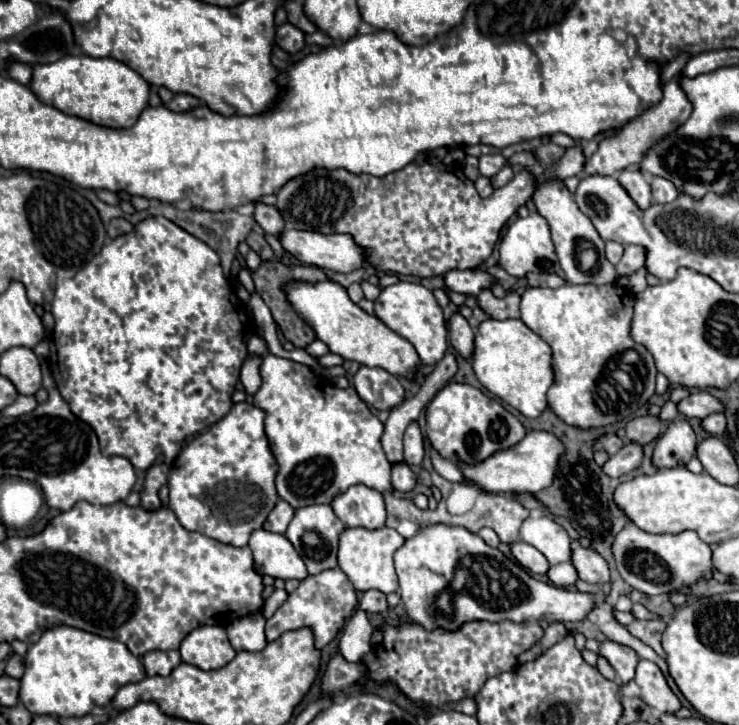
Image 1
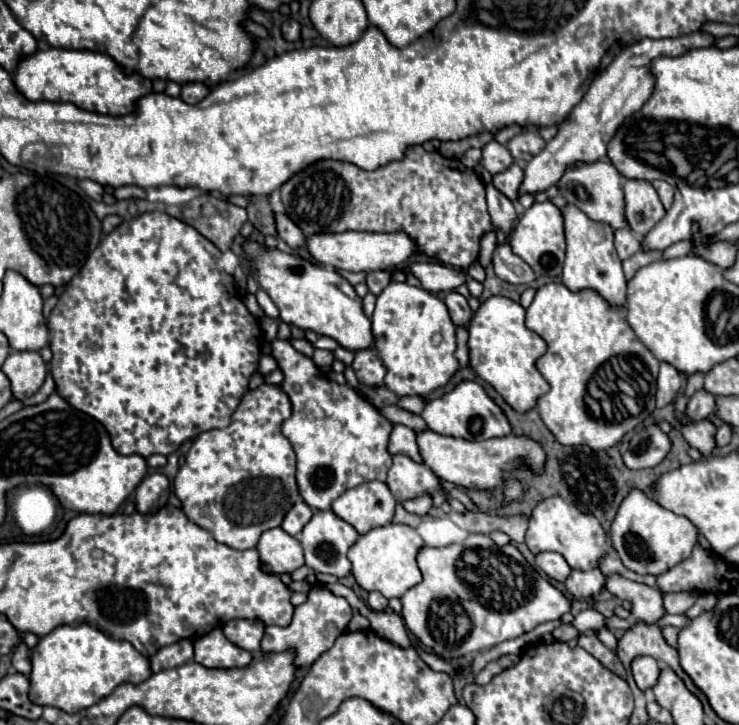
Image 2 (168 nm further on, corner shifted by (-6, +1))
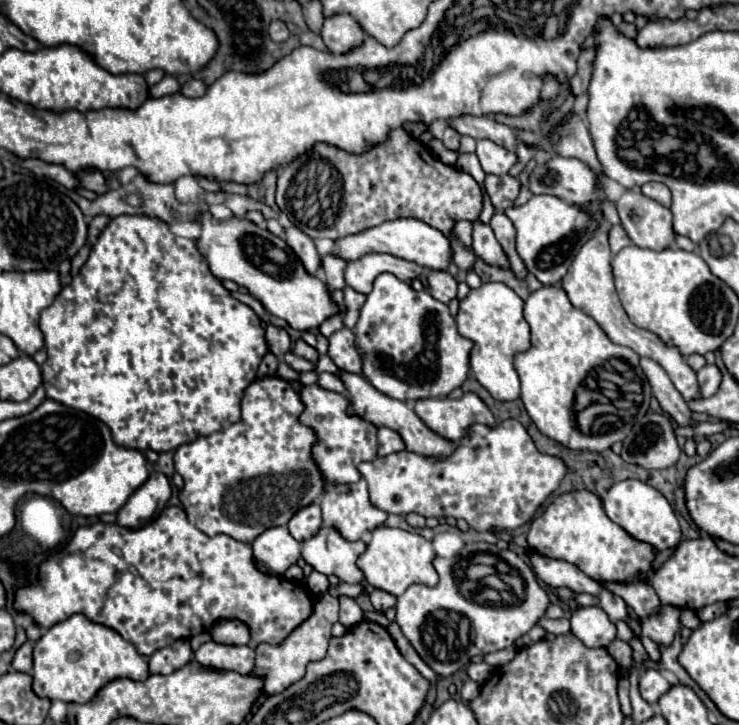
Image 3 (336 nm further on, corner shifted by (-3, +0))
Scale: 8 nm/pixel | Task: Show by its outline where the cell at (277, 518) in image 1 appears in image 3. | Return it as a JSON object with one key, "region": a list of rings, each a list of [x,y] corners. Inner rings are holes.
{"region":[[[316,502],[310,504],[310,508],[302,508],[302,512],[296,512],[288,522],[288,530],[298,542],[312,538],[320,528],[322,528],[322,512]]]}

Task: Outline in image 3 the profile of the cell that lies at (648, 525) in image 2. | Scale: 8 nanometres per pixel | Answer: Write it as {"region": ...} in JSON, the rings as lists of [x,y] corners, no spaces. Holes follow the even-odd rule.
{"region":[[[640,480],[616,482],[604,498],[604,510],[612,522],[620,524],[626,532],[630,532],[630,536],[652,544],[656,552],[662,552],[666,548],[676,548],[680,544],[680,524],[672,506],[656,488]]]}

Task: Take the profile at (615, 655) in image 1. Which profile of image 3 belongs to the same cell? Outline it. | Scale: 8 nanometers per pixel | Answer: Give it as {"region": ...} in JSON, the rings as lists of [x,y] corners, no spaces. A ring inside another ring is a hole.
{"region":[[[648,668],[646,674],[640,678],[640,694],[648,704],[656,704],[658,698],[668,690],[670,690],[670,684],[654,668]]]}

